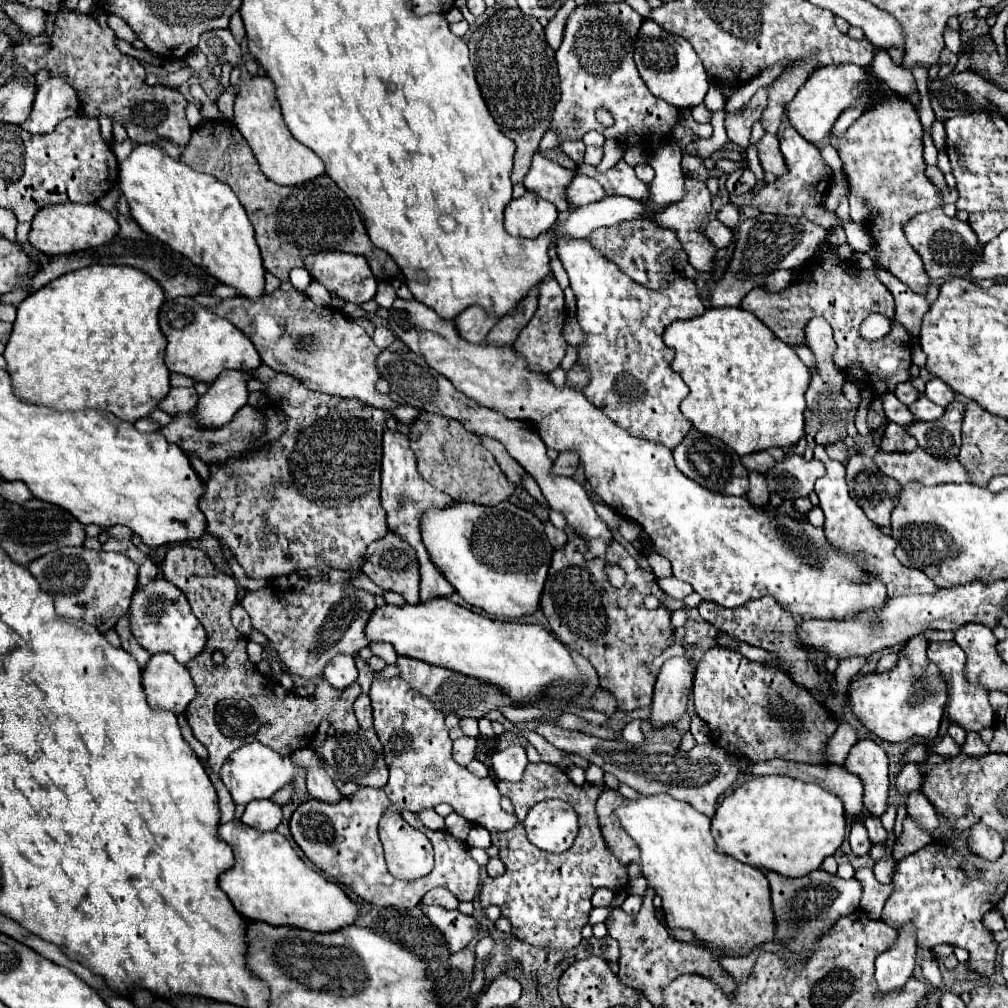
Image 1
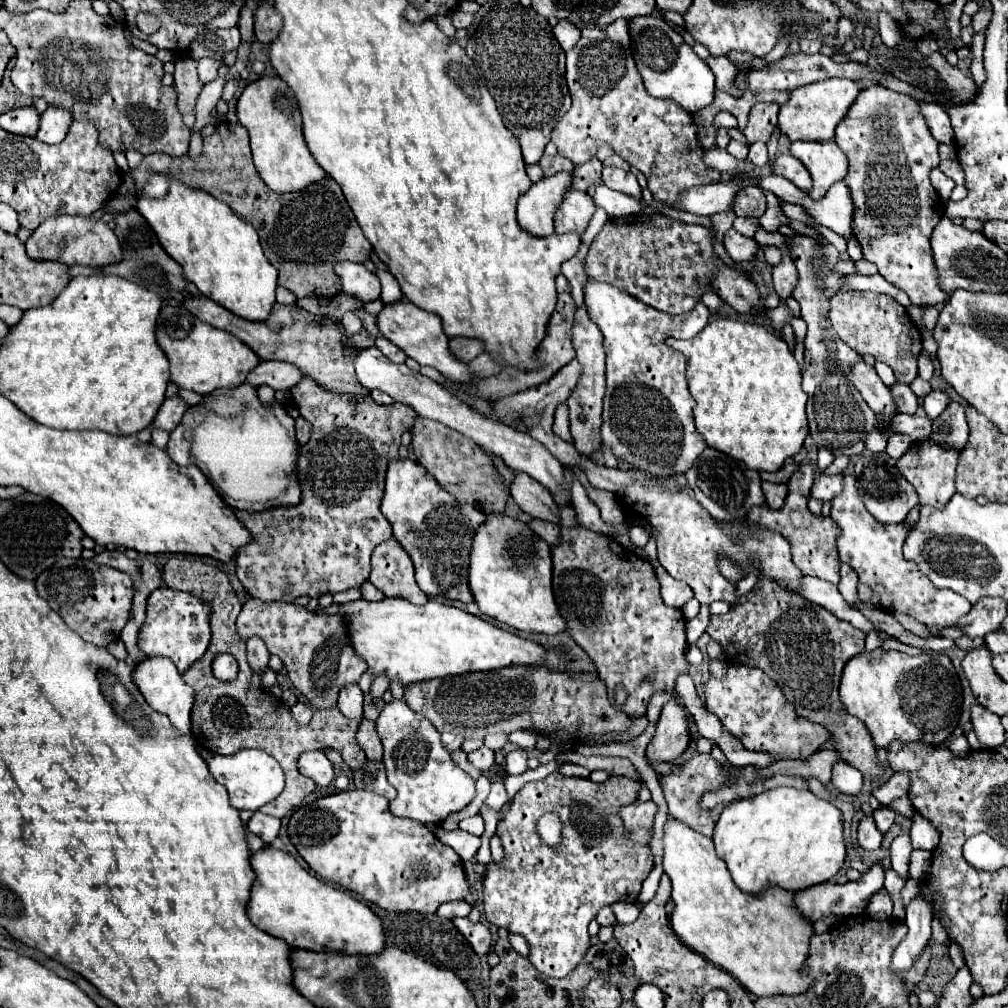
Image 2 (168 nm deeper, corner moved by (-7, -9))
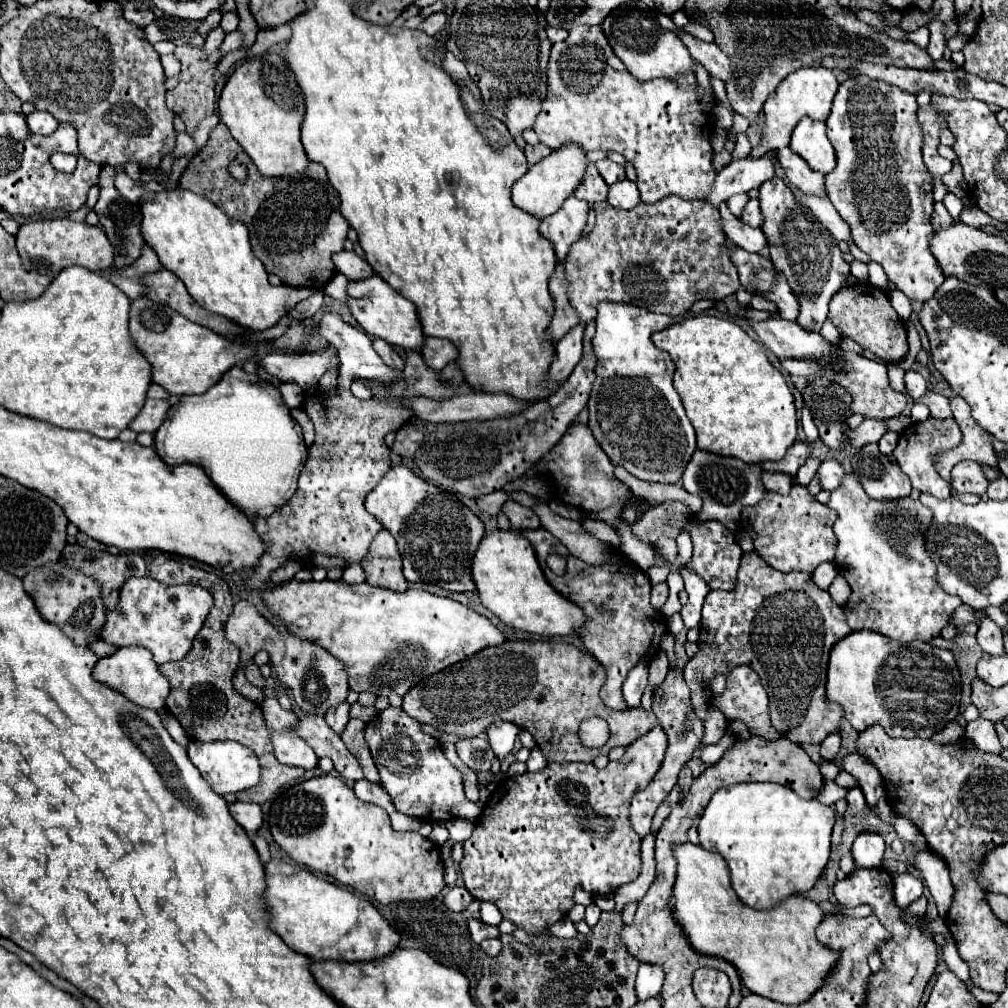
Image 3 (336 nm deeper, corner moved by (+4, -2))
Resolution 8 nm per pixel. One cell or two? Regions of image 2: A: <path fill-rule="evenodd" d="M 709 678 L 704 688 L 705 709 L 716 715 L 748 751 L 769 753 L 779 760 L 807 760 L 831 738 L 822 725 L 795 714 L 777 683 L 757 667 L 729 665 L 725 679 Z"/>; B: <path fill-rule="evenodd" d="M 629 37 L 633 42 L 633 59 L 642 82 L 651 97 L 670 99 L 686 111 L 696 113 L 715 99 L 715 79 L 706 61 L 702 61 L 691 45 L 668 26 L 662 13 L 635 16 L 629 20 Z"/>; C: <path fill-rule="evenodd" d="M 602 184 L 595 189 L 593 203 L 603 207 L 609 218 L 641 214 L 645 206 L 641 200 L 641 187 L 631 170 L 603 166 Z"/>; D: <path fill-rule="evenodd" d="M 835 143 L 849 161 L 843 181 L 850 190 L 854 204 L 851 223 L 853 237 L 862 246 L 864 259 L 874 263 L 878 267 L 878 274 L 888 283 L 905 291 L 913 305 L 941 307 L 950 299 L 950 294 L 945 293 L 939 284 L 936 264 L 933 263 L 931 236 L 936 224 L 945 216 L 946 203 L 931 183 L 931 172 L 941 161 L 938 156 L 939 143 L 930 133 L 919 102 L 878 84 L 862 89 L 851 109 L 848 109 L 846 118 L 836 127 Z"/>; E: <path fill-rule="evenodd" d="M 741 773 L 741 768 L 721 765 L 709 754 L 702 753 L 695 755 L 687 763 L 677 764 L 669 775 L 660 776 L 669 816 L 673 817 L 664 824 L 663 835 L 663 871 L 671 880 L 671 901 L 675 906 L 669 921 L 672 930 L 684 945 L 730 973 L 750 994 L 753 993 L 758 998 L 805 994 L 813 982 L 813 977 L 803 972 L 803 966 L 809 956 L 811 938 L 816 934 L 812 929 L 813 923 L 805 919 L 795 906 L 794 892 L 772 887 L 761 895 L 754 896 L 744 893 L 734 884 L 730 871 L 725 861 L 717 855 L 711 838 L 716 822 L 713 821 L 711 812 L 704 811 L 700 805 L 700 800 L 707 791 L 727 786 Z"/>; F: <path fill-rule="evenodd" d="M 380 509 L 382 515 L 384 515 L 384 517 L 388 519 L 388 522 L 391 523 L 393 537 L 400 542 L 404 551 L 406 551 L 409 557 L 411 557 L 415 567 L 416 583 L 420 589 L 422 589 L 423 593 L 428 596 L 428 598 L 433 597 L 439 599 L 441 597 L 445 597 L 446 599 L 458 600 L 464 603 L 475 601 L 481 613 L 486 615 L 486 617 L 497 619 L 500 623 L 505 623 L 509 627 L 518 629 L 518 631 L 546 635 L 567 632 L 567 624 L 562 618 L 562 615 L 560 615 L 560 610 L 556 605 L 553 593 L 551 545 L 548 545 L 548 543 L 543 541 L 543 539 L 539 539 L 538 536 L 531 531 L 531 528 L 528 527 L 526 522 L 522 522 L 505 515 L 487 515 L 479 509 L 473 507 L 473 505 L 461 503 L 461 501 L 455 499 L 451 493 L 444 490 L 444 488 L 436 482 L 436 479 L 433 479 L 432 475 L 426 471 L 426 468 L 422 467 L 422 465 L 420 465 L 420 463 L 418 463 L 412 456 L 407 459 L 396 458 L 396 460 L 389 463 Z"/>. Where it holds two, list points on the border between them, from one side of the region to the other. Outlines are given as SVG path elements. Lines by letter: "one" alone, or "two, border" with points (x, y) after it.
A: one
B: one
C: two, border (602, 184), (621, 191), (640, 199)
D: one
E: two, border (673, 819), (681, 820), (697, 832), (710, 837)
F: two, border (488, 515), (475, 530), (468, 553), (467, 580), (475, 600)

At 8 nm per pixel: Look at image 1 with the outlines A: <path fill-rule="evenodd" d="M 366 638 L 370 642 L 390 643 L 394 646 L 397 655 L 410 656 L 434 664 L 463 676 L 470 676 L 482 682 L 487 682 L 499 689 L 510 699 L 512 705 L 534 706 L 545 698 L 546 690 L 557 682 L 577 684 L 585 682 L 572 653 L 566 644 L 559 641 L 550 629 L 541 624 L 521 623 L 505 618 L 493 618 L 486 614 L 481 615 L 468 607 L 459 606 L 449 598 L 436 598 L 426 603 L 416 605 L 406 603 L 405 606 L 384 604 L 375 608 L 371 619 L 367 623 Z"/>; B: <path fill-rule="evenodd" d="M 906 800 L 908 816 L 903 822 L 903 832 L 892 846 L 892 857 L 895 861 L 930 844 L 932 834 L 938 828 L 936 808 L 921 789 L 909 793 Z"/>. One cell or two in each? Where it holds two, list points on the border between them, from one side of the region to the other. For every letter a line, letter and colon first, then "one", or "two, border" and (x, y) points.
A: one
B: two, border (908, 815), (911, 815), (931, 835)

